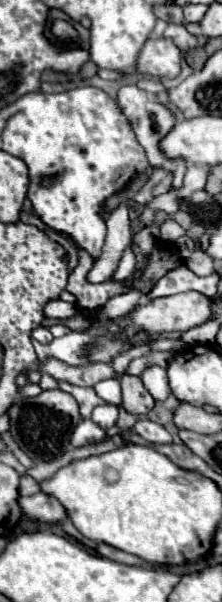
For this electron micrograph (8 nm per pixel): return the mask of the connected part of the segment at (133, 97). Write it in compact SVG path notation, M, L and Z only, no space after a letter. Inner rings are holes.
M122 85L122 87L118 89L116 103L118 103L118 107L122 109L124 117L128 119L128 123L130 123L134 135L136 135L136 141L144 147L150 165L156 167L156 169L166 169L166 171L170 171L170 173L174 175L174 183L172 183L172 185L174 185L174 187L180 187L188 163L186 163L182 157L168 159L168 157L160 151L160 141L162 141L162 139L172 131L172 127L176 125L176 119L174 119L172 111L170 111L166 105L154 101L144 89L140 89L140 87L136 87L136 85Z

